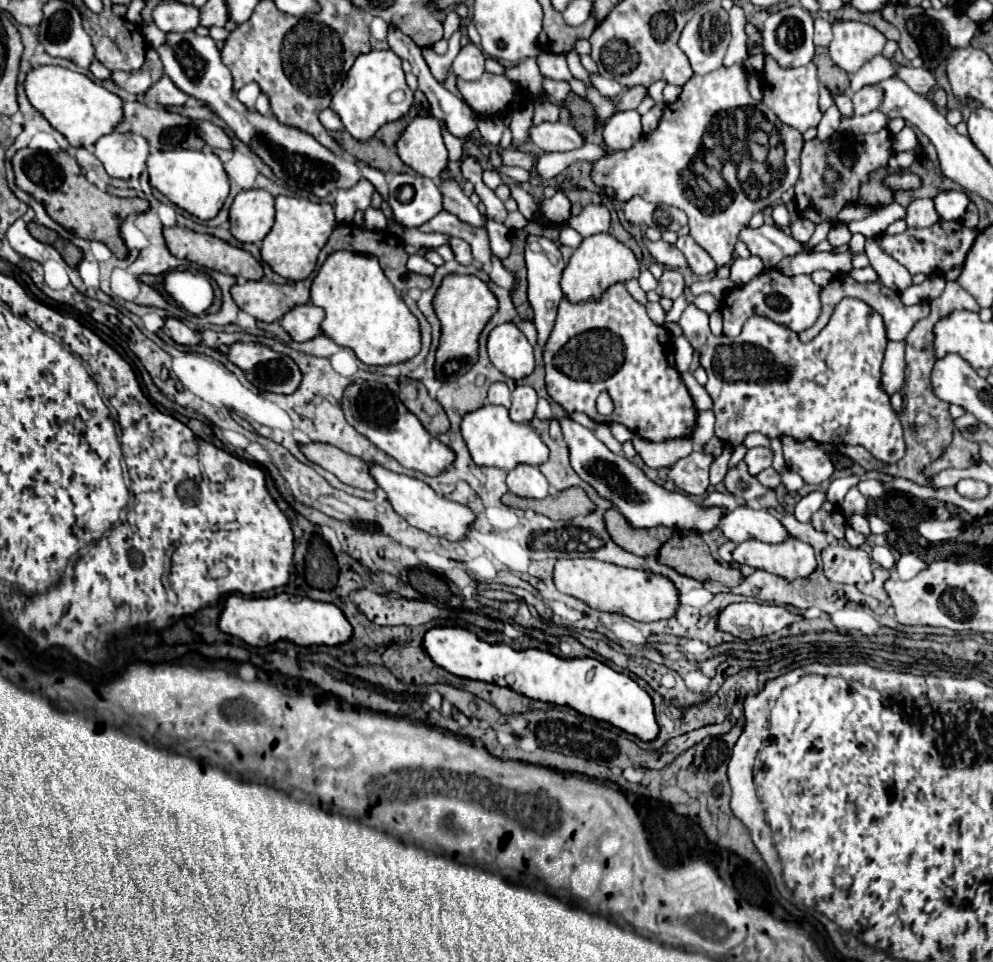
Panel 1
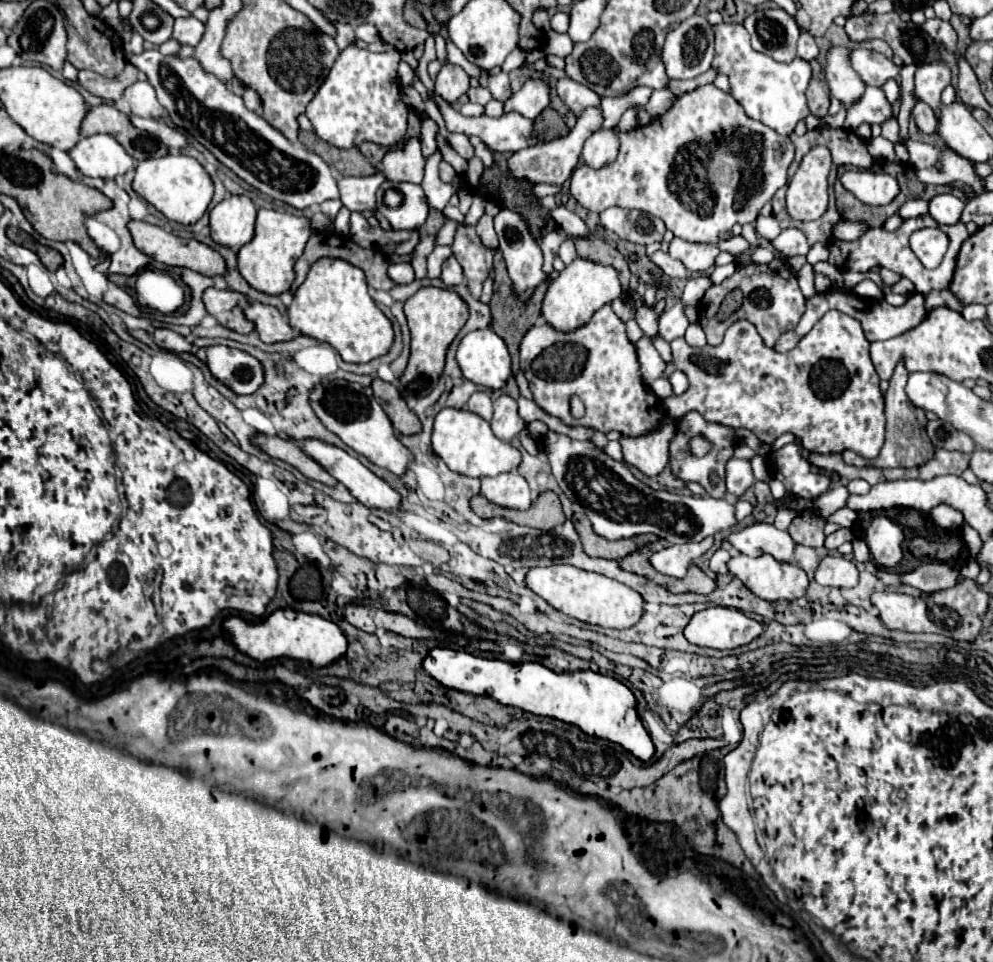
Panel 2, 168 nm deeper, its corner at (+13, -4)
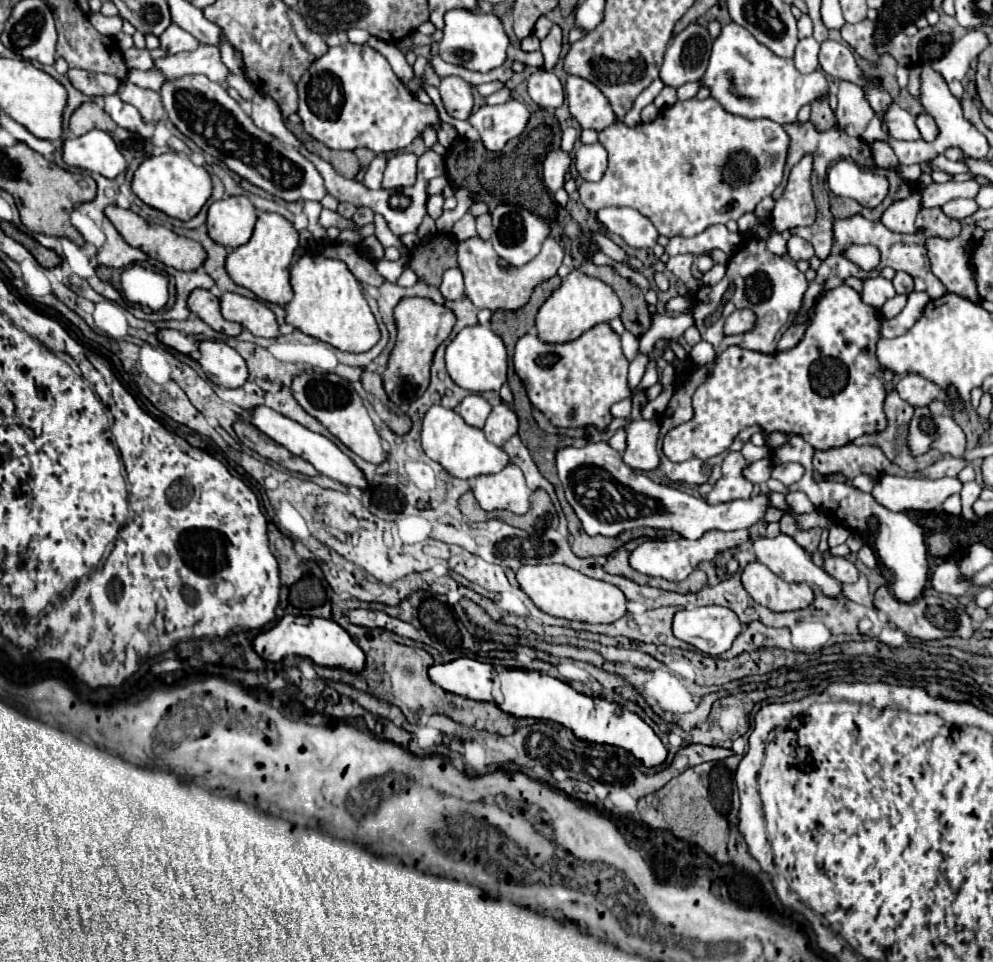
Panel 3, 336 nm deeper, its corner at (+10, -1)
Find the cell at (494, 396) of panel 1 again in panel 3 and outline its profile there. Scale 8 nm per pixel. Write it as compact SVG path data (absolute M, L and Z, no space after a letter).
M468 395L468 397L464 397L462 403L458 405L460 417L462 417L468 425L478 427L478 429L484 427L490 411L492 411L490 403L488 403L486 399L482 399L480 395Z

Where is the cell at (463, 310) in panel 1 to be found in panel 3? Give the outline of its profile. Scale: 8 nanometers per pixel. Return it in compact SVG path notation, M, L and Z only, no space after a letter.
M408 297L394 307L394 321L398 331L396 343L388 357L388 365L380 377L382 377L388 399L394 405L398 405L402 411L408 411L408 405L426 391L430 383L430 363L434 357L434 351L444 339L448 339L456 323L456 317L450 309L446 309L444 305L436 305L430 299Z

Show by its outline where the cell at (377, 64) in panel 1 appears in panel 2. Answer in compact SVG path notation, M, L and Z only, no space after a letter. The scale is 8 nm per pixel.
M357 46L345 48L305 112L317 136L344 149L351 148L353 142L354 146L359 146L364 141L390 148L391 144L405 140L407 106L401 102L397 82L399 60L401 54L397 50L375 54Z

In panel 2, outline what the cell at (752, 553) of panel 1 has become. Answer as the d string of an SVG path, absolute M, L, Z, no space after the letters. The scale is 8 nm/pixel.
M737 554L727 562L727 568L733 576L737 576L753 594L757 594L763 600L795 600L805 594L807 590L807 574L803 568L799 568L793 562L779 562L771 554L761 554L757 558Z

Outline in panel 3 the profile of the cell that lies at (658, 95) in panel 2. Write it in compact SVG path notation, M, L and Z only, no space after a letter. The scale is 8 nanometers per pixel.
M728 23L728 25L722 27L720 37L714 41L706 73L702 75L700 81L682 85L678 89L678 99L692 99L692 97L696 97L700 87L708 87L710 89L710 97L716 99L720 103L720 107L724 111L732 113L732 115L740 115L740 117L746 117L746 119L770 119L770 121L776 121L780 125L794 123L802 105L820 99L822 93L828 93L828 81L826 81L822 71L814 71L814 73L808 73L808 75L800 73L794 67L792 59L784 59L784 57L774 55L766 45L758 43L754 39L754 35L750 35L744 27L738 27L736 23Z

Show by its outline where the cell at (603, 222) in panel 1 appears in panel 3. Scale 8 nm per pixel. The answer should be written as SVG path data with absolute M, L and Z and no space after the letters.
M480 237L466 239L458 245L458 265L464 275L464 293L474 303L476 309L490 309L490 311L518 311L520 307L524 307L528 303L532 291L540 283L544 283L556 275L558 267L562 265L562 257L564 257L564 249L552 237L548 237L544 241L540 255L536 255L532 261L528 261L526 265L522 265L518 269L516 267L504 269L498 263L500 257L496 255L492 243L484 241Z

